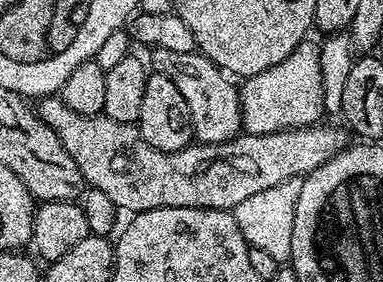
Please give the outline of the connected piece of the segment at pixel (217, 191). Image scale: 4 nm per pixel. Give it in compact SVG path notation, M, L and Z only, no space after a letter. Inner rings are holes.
M46 97L39 103L38 116L60 137L60 145L76 161L83 180L129 213L161 207L233 212L240 201L248 201L272 185L309 175L348 146L347 132L341 126L315 125L263 135L239 133L223 143L194 141L179 151L161 151L148 145L133 123L112 121L103 114L75 113L60 97Z

